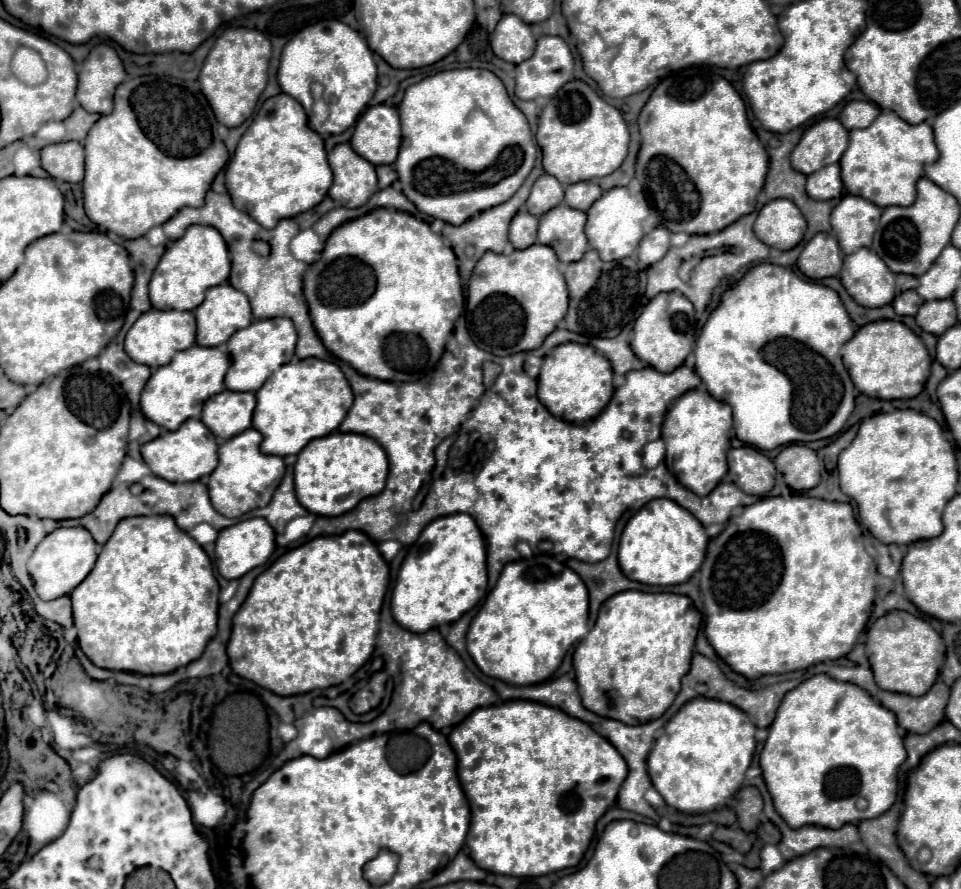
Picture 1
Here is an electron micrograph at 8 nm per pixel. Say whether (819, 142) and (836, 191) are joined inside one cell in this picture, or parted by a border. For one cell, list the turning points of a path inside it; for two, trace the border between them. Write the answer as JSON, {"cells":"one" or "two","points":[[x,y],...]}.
{"cells":"two","points":[[807,175],[813,174],[814,172],[816,172],[816,170],[820,170],[820,168],[823,168],[824,166],[839,163]]}

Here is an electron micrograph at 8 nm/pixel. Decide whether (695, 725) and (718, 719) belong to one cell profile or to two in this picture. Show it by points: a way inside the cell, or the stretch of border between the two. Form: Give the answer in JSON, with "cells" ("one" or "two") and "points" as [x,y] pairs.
{"cells":"one","points":[[708,731]]}

